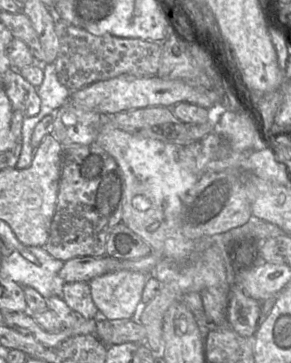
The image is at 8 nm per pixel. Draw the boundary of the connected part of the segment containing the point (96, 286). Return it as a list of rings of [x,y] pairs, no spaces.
[[[122,270],[98,276],[89,282],[100,317],[109,321],[137,318],[148,275]]]

